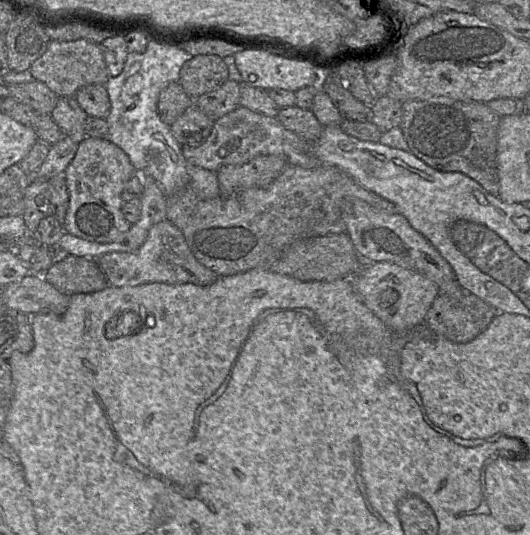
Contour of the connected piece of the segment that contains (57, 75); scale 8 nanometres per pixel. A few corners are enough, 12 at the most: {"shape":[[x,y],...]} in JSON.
{"shape":[[51,40],[29,70],[58,97],[110,77],[100,44]]}

